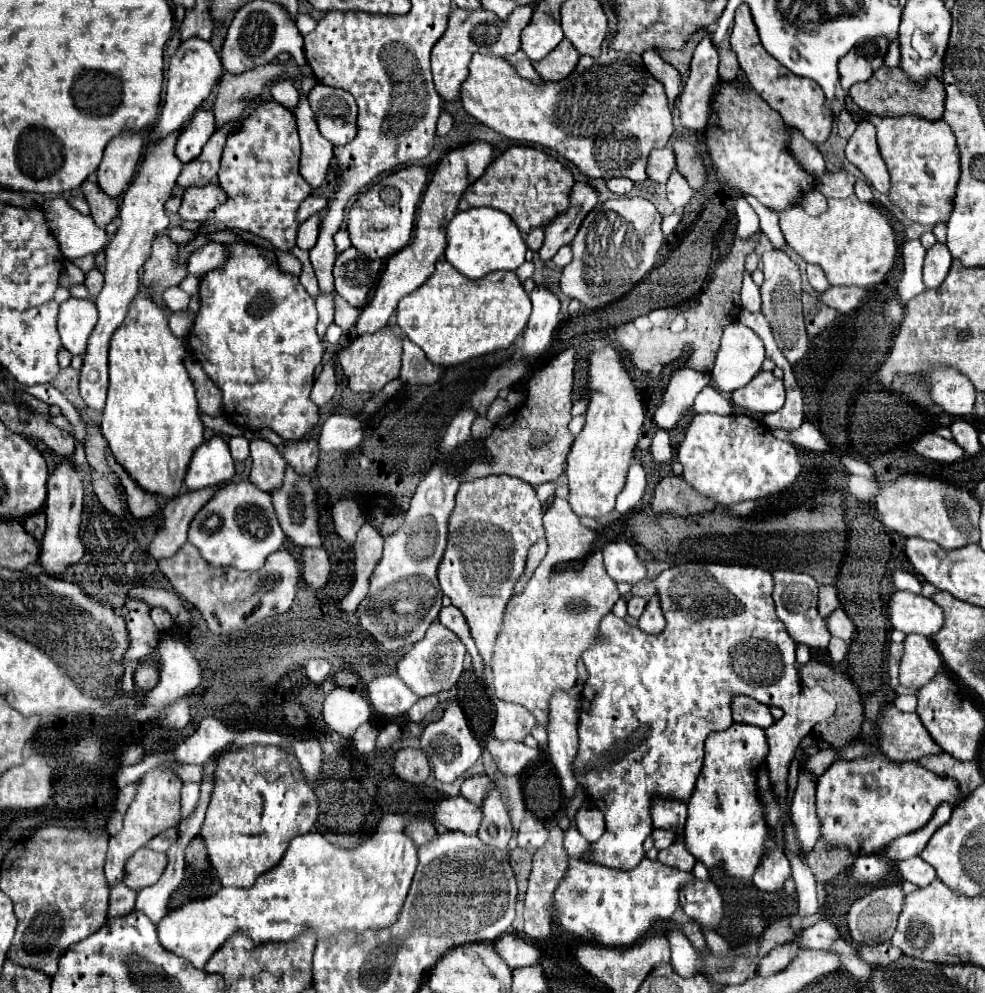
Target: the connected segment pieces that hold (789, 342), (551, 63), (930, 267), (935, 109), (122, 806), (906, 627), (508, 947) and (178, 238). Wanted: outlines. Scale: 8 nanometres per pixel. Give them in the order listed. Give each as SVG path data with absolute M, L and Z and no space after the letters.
M766 250L762 254L762 272L764 272L764 284L762 284L762 312L766 320L770 322L772 334L776 338L778 348L786 356L790 364L796 364L806 352L808 352L808 334L802 318L802 302L800 302L800 270L794 260L782 250Z
M564 38L548 56L544 56L544 60L532 62L532 66L542 80L562 80L576 68L578 58L578 50Z
M936 242L926 252L926 258L924 258L924 284L926 284L926 288L938 288L944 282L944 278L950 270L950 264L952 264L950 250L946 248L946 244Z
M882 66L864 84L854 84L850 88L850 98L862 110L876 114L876 116L916 114L916 116L922 116L922 118L928 118L928 120L940 120L942 112L944 112L946 92L944 92L944 86L942 86L940 80L928 80L928 84L924 84L924 88L916 88L916 84L912 84L912 80L908 80L898 66L896 68Z
M138 781L132 784L129 784L119 790L116 803L116 810L120 814L125 814L128 809L128 804L133 800L134 795L136 794L136 788L138 786Z
M896 592L890 598L890 622L896 630L902 630L906 634L916 632L916 634L924 634L924 636L934 636L944 624L944 610L934 600L924 598L922 594Z
M504 932L496 942L494 942L496 954L508 962L510 968L520 968L520 966L532 966L540 960L540 950L530 942L520 936Z
M179 226L173 227L167 231L167 235L176 243L186 244L196 237L196 230L186 230Z

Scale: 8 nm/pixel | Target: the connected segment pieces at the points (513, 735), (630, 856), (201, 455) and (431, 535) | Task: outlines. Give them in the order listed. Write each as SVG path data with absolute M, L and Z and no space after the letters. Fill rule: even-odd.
M498 702L496 704L496 718L494 718L494 736L498 740L524 740L530 734L536 718L530 710L522 708L520 704Z
M687 562L664 570L654 584L668 622L664 632L650 636L610 612L598 626L596 642L582 656L588 680L582 692L582 714L578 724L580 754L574 766L578 780L588 786L592 794L592 804L606 820L606 832L592 846L590 860L616 870L632 870L645 856L643 843L652 832L650 794L670 796L682 802L690 800L696 778L702 770L706 736L714 730L726 730L732 724L732 696L744 694L762 704L804 706L798 714L784 710L784 718L766 729L766 740L770 746L766 764L780 808L788 796L788 768L798 744L812 732L812 724L828 720L836 710L836 700L822 687L800 686L796 642L788 636L788 630L776 616L772 600L774 582L770 572L754 566Z
M214 436L212 440L196 448L188 468L186 486L188 490L216 488L232 482L234 476L236 476L236 466L230 448L222 436Z
M434 466L418 484L400 528L384 538L384 554L378 562L370 592L358 608L360 624L374 636L382 650L400 650L424 638L428 626L438 620L442 592L438 584L438 566L448 538L448 518L454 508L454 496L460 480L444 466Z

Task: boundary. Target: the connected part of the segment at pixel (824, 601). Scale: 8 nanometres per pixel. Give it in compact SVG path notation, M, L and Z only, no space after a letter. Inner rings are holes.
M820 586L820 594L818 594L818 612L820 616L826 620L830 616L830 612L834 612L840 606L838 600L838 592L834 586Z

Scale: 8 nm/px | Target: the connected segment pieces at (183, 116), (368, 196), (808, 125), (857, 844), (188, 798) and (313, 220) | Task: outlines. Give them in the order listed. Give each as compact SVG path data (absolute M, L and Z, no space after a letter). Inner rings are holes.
M194 36L192 40L184 40L178 46L174 56L170 58L168 68L170 68L170 74L166 80L164 106L162 106L158 124L150 134L150 140L158 140L158 138L162 138L174 130L180 130L184 126L184 122L192 116L192 112L196 112L198 106L204 100L208 100L208 96L212 94L214 86L218 84L218 80L222 76L222 66L220 66L220 58L218 58L216 50L212 48L210 42L200 40L198 36Z
M406 166L384 176L370 190L360 194L348 212L348 234L352 246L358 252L366 254L370 260L388 258L402 250L404 246L408 246L414 228L416 208L422 200L426 184L428 184L426 166Z
M742 4L736 10L736 22L734 22L734 30L730 36L730 44L738 56L738 64L746 76L746 82L756 90L756 94L762 96L768 102L768 106L782 116L782 120L786 124L800 128L800 132L808 140L812 140L812 144L820 146L830 136L832 122L834 122L834 112L826 106L822 88L808 78L800 78L800 76L788 72L764 50L764 46L760 44L760 38L758 38L758 30L754 26L752 14L750 14L750 8L746 4Z
M868 754L856 760L836 760L818 780L820 782L816 784L816 810L822 822L820 834L824 836L826 844L846 844L854 856L880 852L894 838L924 828L938 804L948 802L950 806L956 806L964 800L964 794L960 792L956 780L948 776L936 776L934 772L920 766L920 762L892 762L884 754Z
M184 784L182 788L182 818L188 818L198 802L200 784Z
M314 214L310 216L306 222L300 224L298 228L298 236L296 236L296 246L302 250L312 250L318 238L318 230L320 230L320 222L322 222L322 214Z

